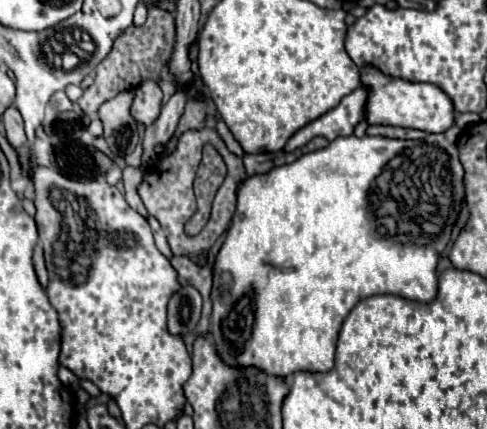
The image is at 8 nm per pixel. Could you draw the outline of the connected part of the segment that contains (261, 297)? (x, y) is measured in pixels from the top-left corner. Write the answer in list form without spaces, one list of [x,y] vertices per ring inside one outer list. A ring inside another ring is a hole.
[[[452,126],[450,130],[442,134],[428,134],[424,140],[416,140],[416,142],[392,140],[392,138],[382,138],[382,136],[336,138],[324,150],[304,154],[292,164],[272,168],[266,174],[254,174],[254,176],[244,178],[238,184],[238,192],[236,192],[238,204],[236,204],[236,214],[232,218],[232,226],[226,234],[226,240],[216,256],[214,270],[212,270],[214,284],[210,292],[210,298],[212,298],[210,334],[222,362],[232,368],[250,368],[250,366],[262,368],[262,372],[270,372],[274,376],[288,376],[294,372],[310,372],[310,374],[330,372],[330,368],[334,368],[336,340],[338,340],[342,322],[360,300],[374,294],[396,294],[408,300],[430,302],[438,290],[436,262],[438,262],[440,252],[446,248],[450,240],[450,230],[456,220],[460,202],[464,198],[464,184],[462,184],[464,170],[458,160],[458,148],[456,148],[458,134],[460,134],[460,128]]]

